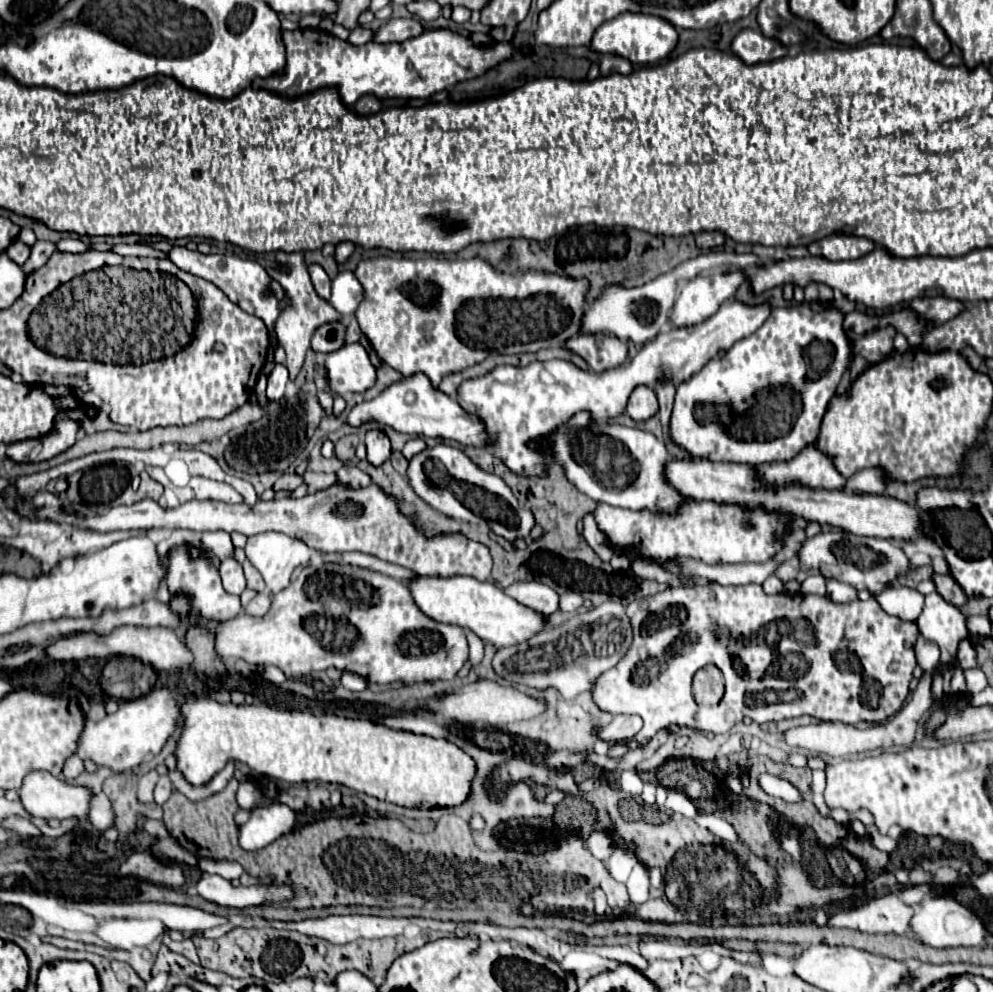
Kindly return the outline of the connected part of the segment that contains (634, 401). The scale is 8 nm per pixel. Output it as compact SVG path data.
M637 387L633 389L629 403L627 403L627 415L633 421L647 421L659 411L657 407L657 397L651 387Z

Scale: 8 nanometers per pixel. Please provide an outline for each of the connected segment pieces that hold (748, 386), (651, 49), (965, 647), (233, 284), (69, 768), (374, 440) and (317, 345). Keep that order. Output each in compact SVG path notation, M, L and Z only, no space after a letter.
M819 301L773 309L753 335L737 341L725 357L711 359L687 383L677 387L671 415L671 439L693 457L747 465L791 461L801 449L815 445L821 419L851 361L851 349L841 323L843 313L825 309Z
M625 13L625 15L619 15L617 19L609 19L609 23L603 23L595 31L589 47L591 47L591 51L601 53L601 55L611 53L611 55L625 57L633 65L635 63L649 65L649 63L657 63L663 57L667 57L675 49L677 39L679 37L677 37L675 27L669 27L669 23L665 23L665 19L653 19L653 15Z
M961 639L959 643L959 649L957 649L957 661L963 669L969 669L969 667L977 667L977 659L975 659L975 649L971 645L969 639Z
M173 247L169 251L169 259L179 269L189 271L197 277L203 277L203 279L215 283L235 305L239 305L243 311L263 319L269 331L275 327L275 321L277 321L277 315L279 315L281 285L273 283L273 279L269 279L267 271L257 261L241 259L241 257L235 257L235 255L203 255L199 251L189 251L185 247Z
M71 755L67 761L65 761L65 767L63 767L63 775L67 779L75 779L83 773L83 759L77 757L77 755Z
M377 429L367 431L365 445L367 445L367 461L375 467L385 463L391 455L391 443L383 431L377 431Z
M325 323L315 331L311 349L317 353L331 353L331 351L341 349L343 343L345 343L343 323Z

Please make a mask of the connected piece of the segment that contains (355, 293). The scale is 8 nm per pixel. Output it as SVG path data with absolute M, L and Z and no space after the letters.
M341 273L339 277L333 279L331 285L331 299L329 303L341 313L341 315L353 315L351 311L357 309L357 301L361 303L361 285L357 283L357 279L343 279L349 277L351 273Z

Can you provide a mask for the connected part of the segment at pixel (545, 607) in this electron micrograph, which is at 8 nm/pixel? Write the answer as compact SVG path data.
M517 581L505 589L505 593L519 603L541 611L543 615L551 615L559 609L559 595L549 585L537 581Z

